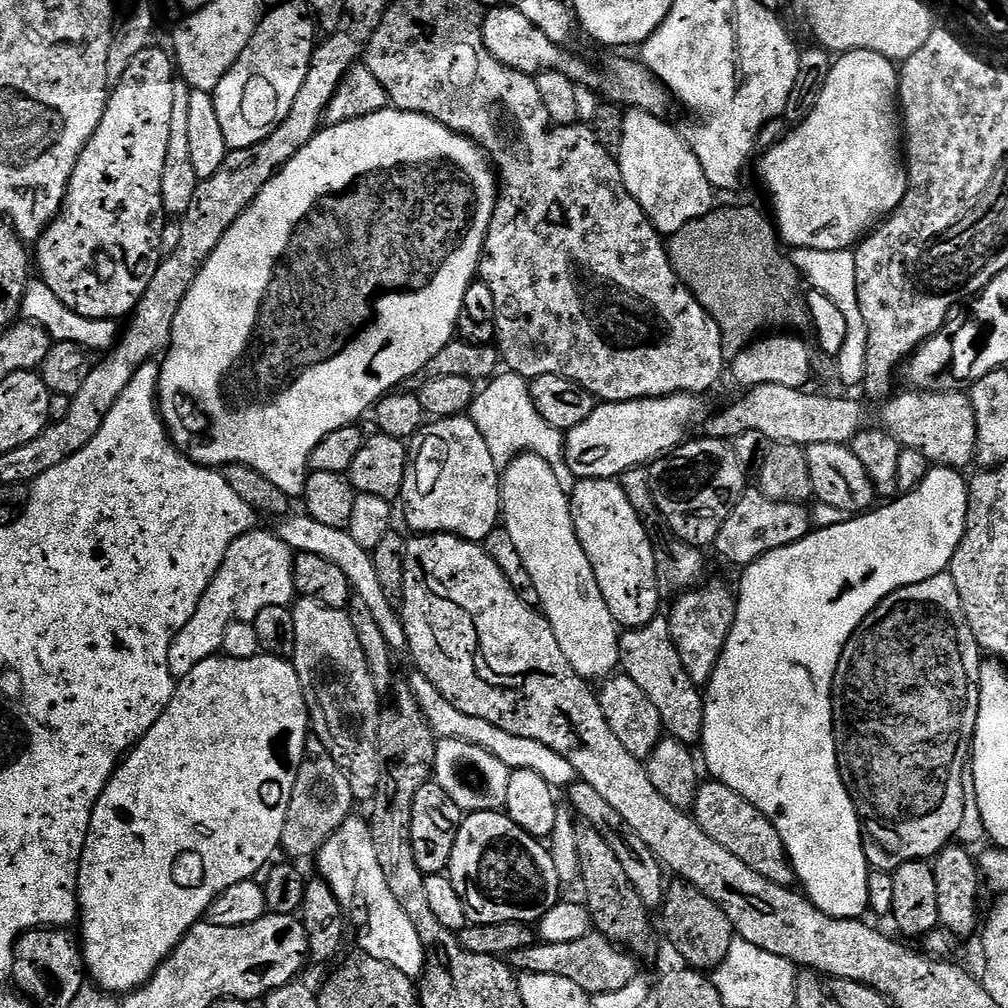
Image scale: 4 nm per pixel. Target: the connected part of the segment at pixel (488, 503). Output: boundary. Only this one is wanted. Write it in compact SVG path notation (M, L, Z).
M471 415L451 416L445 420L433 419L412 437L408 450L408 469L400 491L399 503L404 504L404 520L416 534L445 532L464 540L482 542L502 520L500 485L501 469L496 468L489 447L482 438Z

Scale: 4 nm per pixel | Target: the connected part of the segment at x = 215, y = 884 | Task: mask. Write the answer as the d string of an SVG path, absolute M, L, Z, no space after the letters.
M223 654L211 656L206 662L198 662L198 666L194 666L194 670L190 670L190 674L179 677L176 692L172 696L172 701L166 706L166 710L162 710L162 714L158 718L158 722L154 722L154 726L150 726L150 730L140 737L135 748L131 749L125 755L119 768L113 772L112 777L108 780L108 785L102 790L102 794L98 798L98 802L92 807L92 817L90 818L90 830L86 834L86 842L82 850L82 858L80 859L80 873L78 874L78 882L76 883L76 898L78 901L78 935L80 943L84 949L84 966L87 975L91 977L95 983L99 984L106 992L113 994L127 994L141 988L148 979L153 976L160 965L178 946L178 942L182 942L182 938L196 924L201 923L205 919L209 906L215 902L220 895L226 890L230 890L230 886L238 886L238 882L253 879L257 874L265 871L268 859L280 848L280 839L282 838L282 826L286 826L286 810L290 810L290 798L294 794L294 782L298 778L298 770L304 761L304 748L308 745L308 737L310 735L310 721L308 719L308 707L304 701L302 694L302 686L298 682L298 674L296 667L287 659L279 656L266 656L263 654L256 655L252 658L232 658Z

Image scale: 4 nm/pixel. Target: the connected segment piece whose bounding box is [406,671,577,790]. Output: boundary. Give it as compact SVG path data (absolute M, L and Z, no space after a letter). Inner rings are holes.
M413 671L412 677L407 677L406 683L412 687L414 698L418 698L418 706L422 706L422 714L426 722L432 728L432 732L437 738L445 740L454 738L455 740L465 740L506 762L506 766L513 770L534 770L534 774L546 778L546 782L552 785L553 789L567 789L569 785L577 779L574 766L558 754L558 750L550 750L550 746L542 746L542 742L534 742L534 738L518 738L518 734L506 734L506 730L498 730L498 726L490 726L490 722L482 722L482 718L470 718L470 714L462 714L447 700L421 672Z

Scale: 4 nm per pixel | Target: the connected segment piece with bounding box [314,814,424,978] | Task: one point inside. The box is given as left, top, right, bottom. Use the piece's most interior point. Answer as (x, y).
(348, 863)

